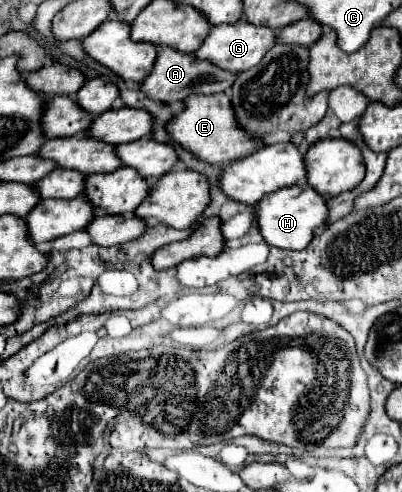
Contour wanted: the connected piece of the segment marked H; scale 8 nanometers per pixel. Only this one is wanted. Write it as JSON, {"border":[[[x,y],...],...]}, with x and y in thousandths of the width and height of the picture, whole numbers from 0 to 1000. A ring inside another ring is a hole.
{"border":[[[774,376],[744,380],[704,380],[644,409],[644,429],[639,429],[639,453],[654,474],[654,486],[694,506],[759,506],[769,490],[779,486],[779,474],[789,465],[813,461],[818,445],[818,400],[789,392]]]}

